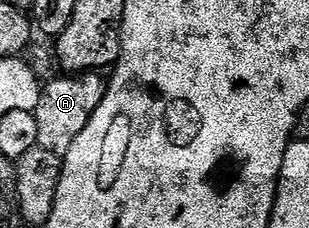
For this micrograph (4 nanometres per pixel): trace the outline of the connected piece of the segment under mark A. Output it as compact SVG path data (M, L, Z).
M85 71L79 75L61 74L61 79L52 79L40 87L40 95L35 109L36 147L41 151L49 151L63 157L76 145L78 133L86 129L94 109L100 107L102 97L106 93L106 79L103 74Z

